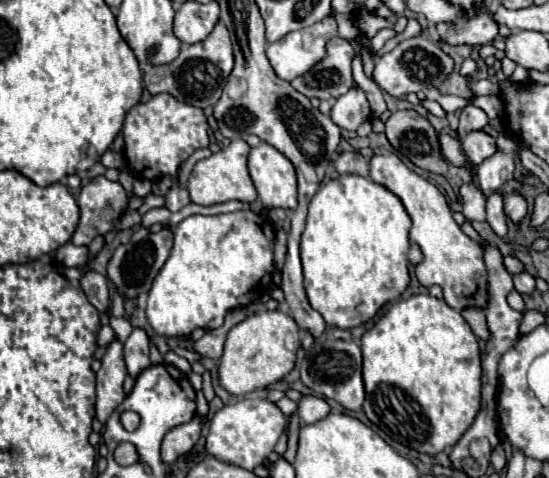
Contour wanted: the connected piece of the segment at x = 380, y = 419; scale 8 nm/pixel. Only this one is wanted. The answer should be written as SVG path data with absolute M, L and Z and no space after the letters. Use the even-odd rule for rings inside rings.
M412 295L392 307L362 335L362 377L366 387L364 413L394 441L420 453L436 455L456 445L464 429L480 411L480 347L464 317L446 305L444 299Z

